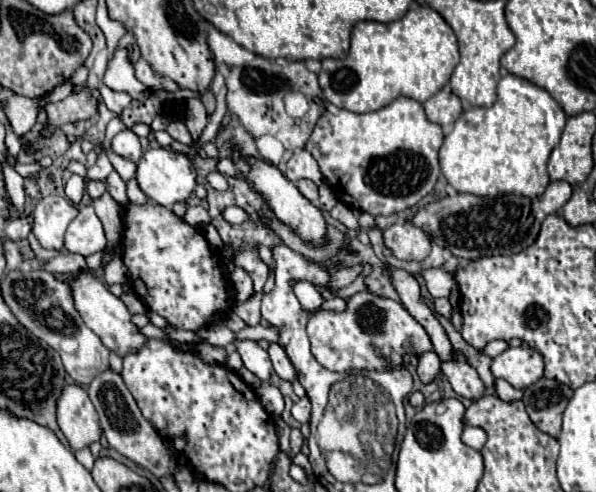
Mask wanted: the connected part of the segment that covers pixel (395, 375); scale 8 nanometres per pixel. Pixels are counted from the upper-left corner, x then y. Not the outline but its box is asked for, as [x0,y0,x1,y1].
[371,368,413,444]

